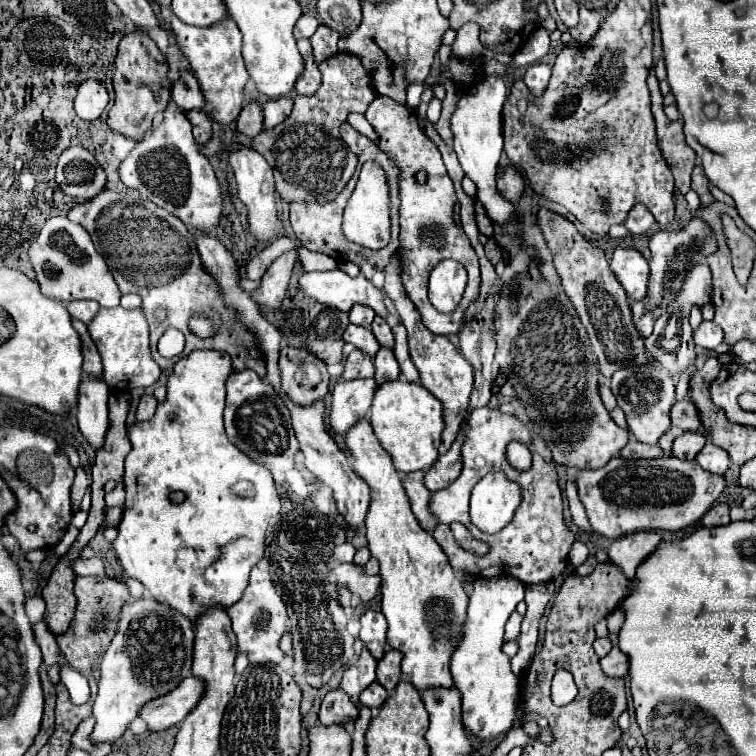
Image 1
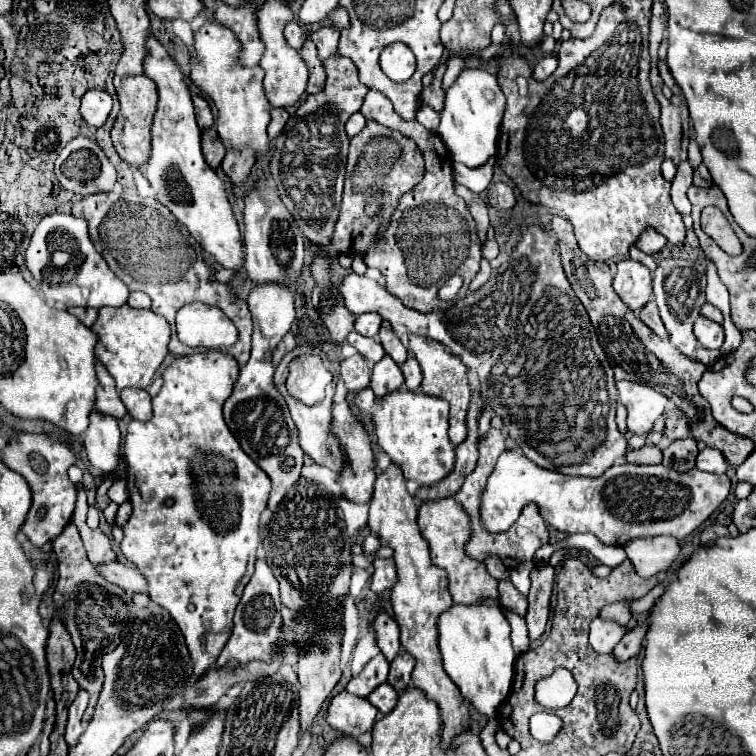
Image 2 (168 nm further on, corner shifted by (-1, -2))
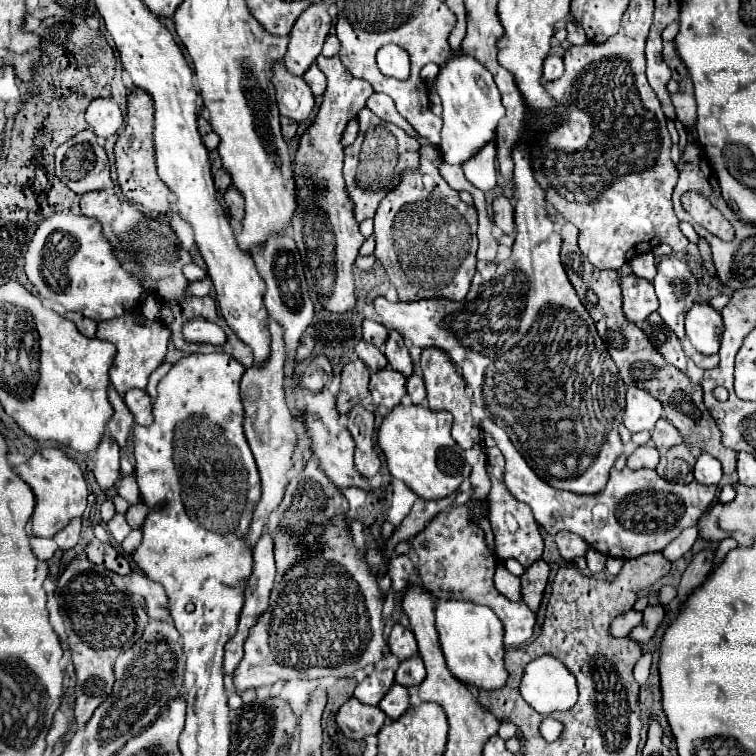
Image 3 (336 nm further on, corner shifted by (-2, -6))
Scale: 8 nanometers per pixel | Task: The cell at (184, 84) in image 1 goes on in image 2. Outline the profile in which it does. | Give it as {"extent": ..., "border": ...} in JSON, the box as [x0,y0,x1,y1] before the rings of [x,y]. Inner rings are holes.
{"extent":[194,95,214,129],"border":[[[194,95],[194,109],[196,109],[196,121],[198,121],[198,127],[200,129],[210,129],[214,125],[214,117],[210,113],[210,105],[208,101],[204,101],[202,97]]]}

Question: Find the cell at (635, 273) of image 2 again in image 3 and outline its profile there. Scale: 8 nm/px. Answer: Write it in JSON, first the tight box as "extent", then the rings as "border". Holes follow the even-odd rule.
{"extent":[621,275,657,323],"border":[[[637,275],[621,277],[623,289],[623,313],[631,323],[641,323],[657,309],[657,297],[653,283]]]}

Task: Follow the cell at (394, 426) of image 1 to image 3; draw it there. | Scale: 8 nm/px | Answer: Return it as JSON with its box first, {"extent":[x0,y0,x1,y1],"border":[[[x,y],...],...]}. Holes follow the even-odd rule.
{"extent":[377,405,471,499],"border":[[[397,405],[385,415],[379,427],[377,445],[385,455],[391,475],[401,479],[413,493],[417,493],[423,499],[443,499],[455,489],[463,487],[463,483],[469,479],[471,465],[465,461],[465,451],[451,437],[451,421],[453,421],[451,413],[431,411],[427,405]]]}

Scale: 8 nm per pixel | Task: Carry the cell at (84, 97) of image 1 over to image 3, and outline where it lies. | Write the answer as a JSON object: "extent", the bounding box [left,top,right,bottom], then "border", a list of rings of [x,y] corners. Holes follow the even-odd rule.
{"extent":[85,97,123,139],"border":[[[99,97],[89,103],[89,109],[85,113],[85,121],[95,131],[97,137],[107,139],[119,131],[119,127],[123,125],[123,115],[121,115],[121,109],[117,107],[115,101]]]}

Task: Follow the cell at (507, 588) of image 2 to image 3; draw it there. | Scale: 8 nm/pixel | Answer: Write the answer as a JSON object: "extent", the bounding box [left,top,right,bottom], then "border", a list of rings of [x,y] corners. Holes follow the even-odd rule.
{"extent":[495,563,521,601],"border":[[[503,563],[497,565],[497,571],[495,571],[495,587],[499,593],[507,595],[511,601],[519,601],[521,599],[521,581],[519,577],[511,575]]]}

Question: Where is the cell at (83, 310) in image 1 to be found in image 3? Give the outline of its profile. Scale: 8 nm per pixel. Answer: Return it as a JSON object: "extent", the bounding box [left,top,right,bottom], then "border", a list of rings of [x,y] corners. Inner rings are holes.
{"extent":[65,313,97,337],"border":[[[65,313],[65,317],[71,319],[83,335],[87,335],[87,337],[95,337],[95,327],[97,327],[95,321],[91,321],[89,317],[83,317],[81,313]]]}

